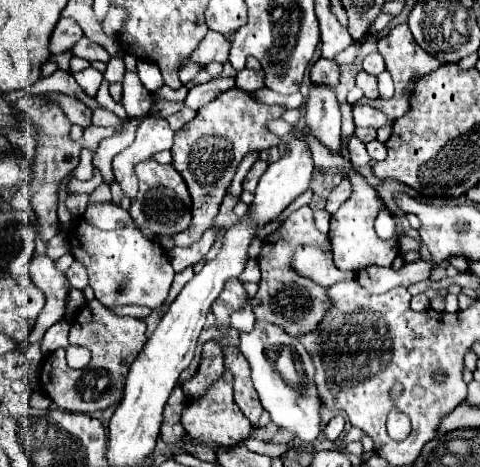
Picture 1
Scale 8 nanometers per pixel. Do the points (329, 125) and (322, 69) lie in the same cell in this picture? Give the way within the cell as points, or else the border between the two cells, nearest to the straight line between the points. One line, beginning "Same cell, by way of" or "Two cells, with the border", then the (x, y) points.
Two cells, with the border (312, 83), (318, 85), (325, 85), (326, 87), (335, 89)

